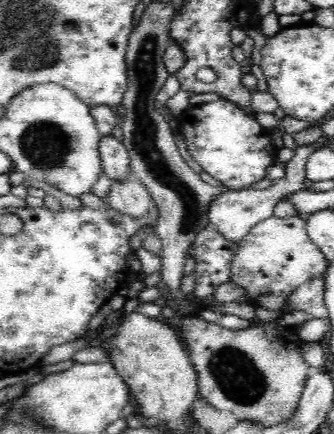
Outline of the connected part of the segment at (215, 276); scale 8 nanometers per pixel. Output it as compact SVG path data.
M210 223L195 235L187 251L195 261L196 277L194 297L206 301L222 284L232 282L232 259L240 249L239 242L230 242L220 230Z

